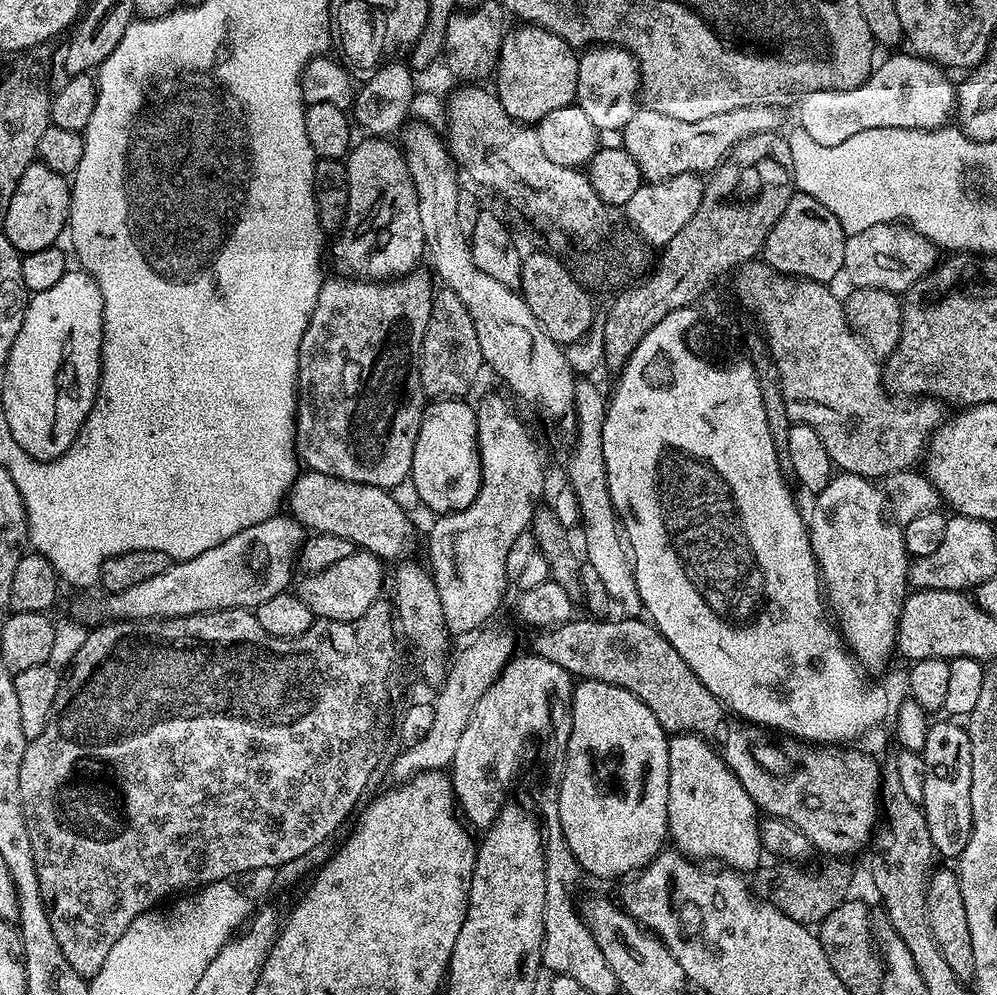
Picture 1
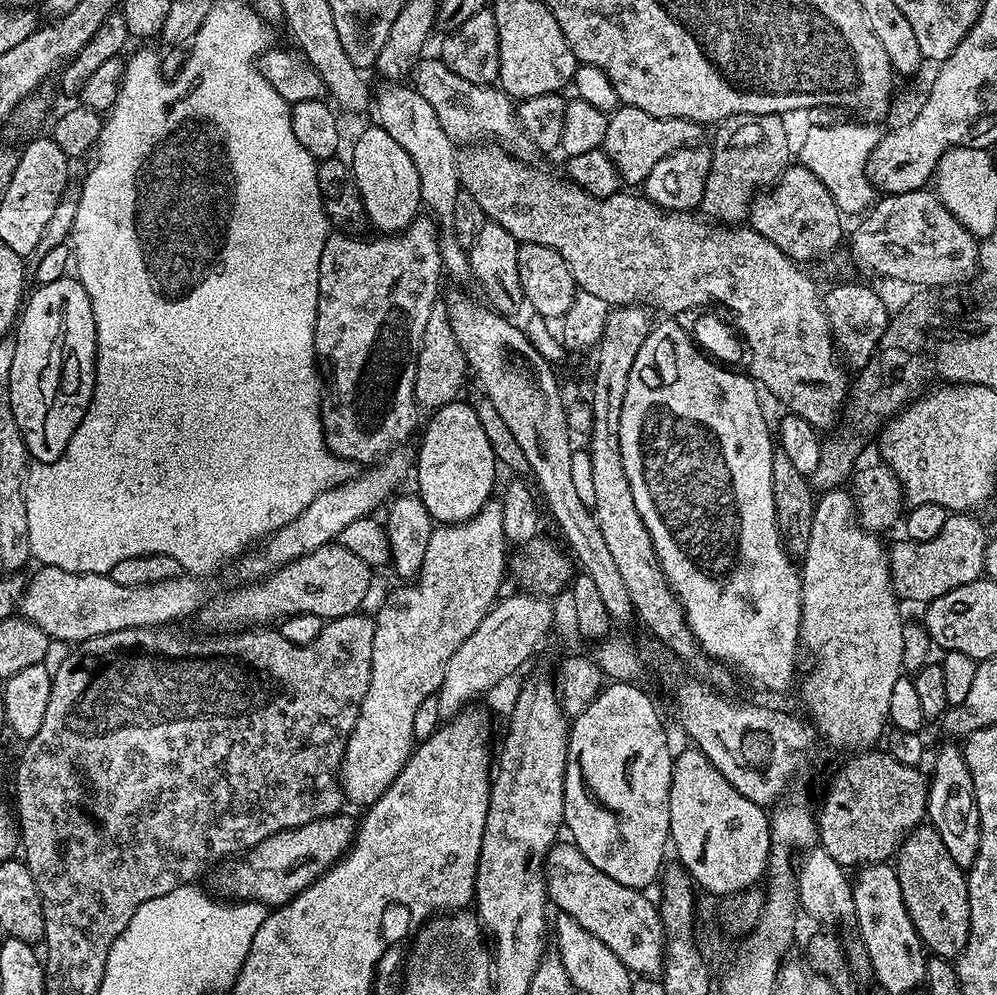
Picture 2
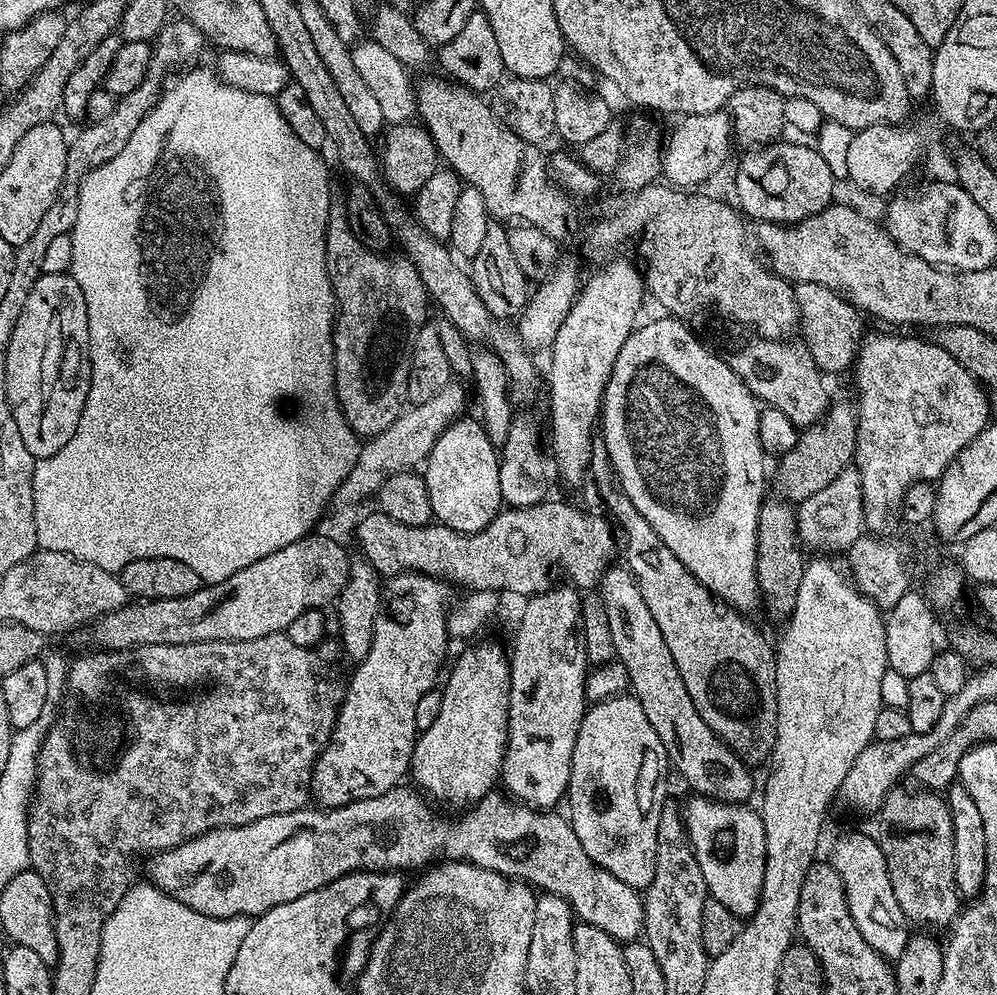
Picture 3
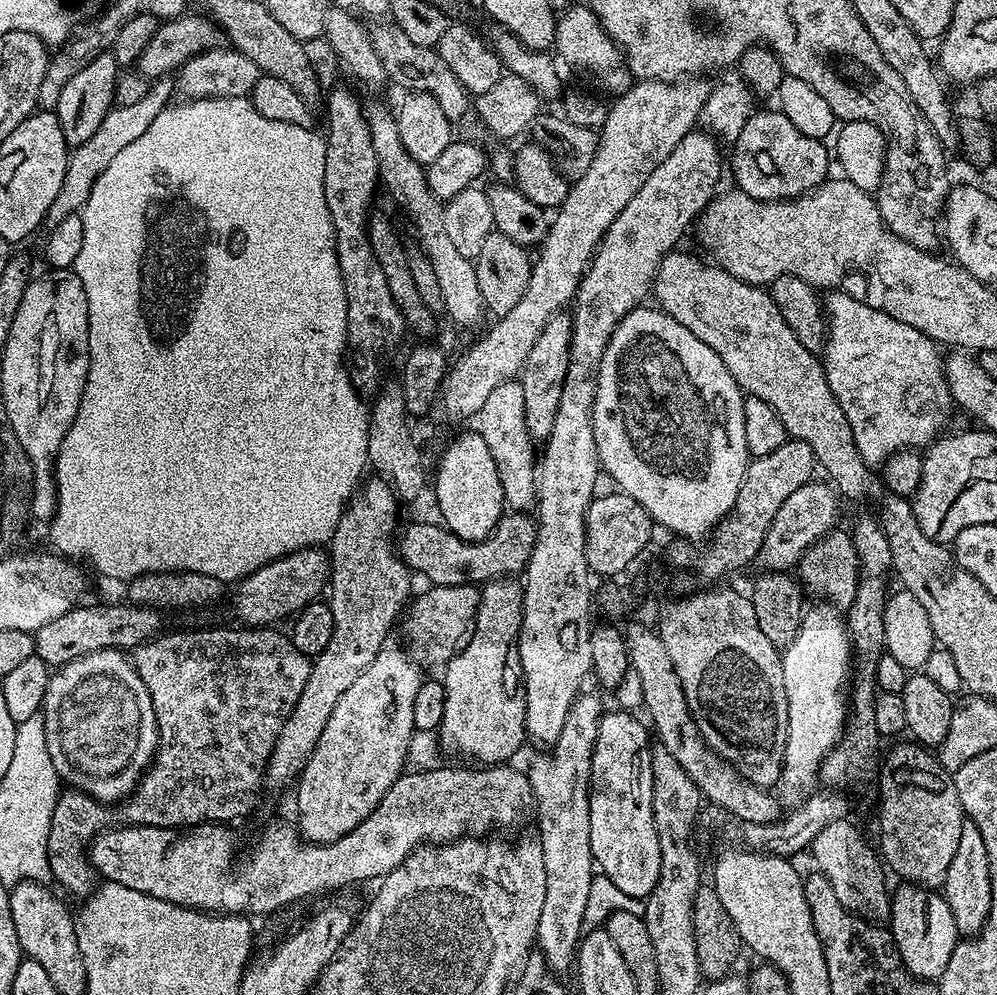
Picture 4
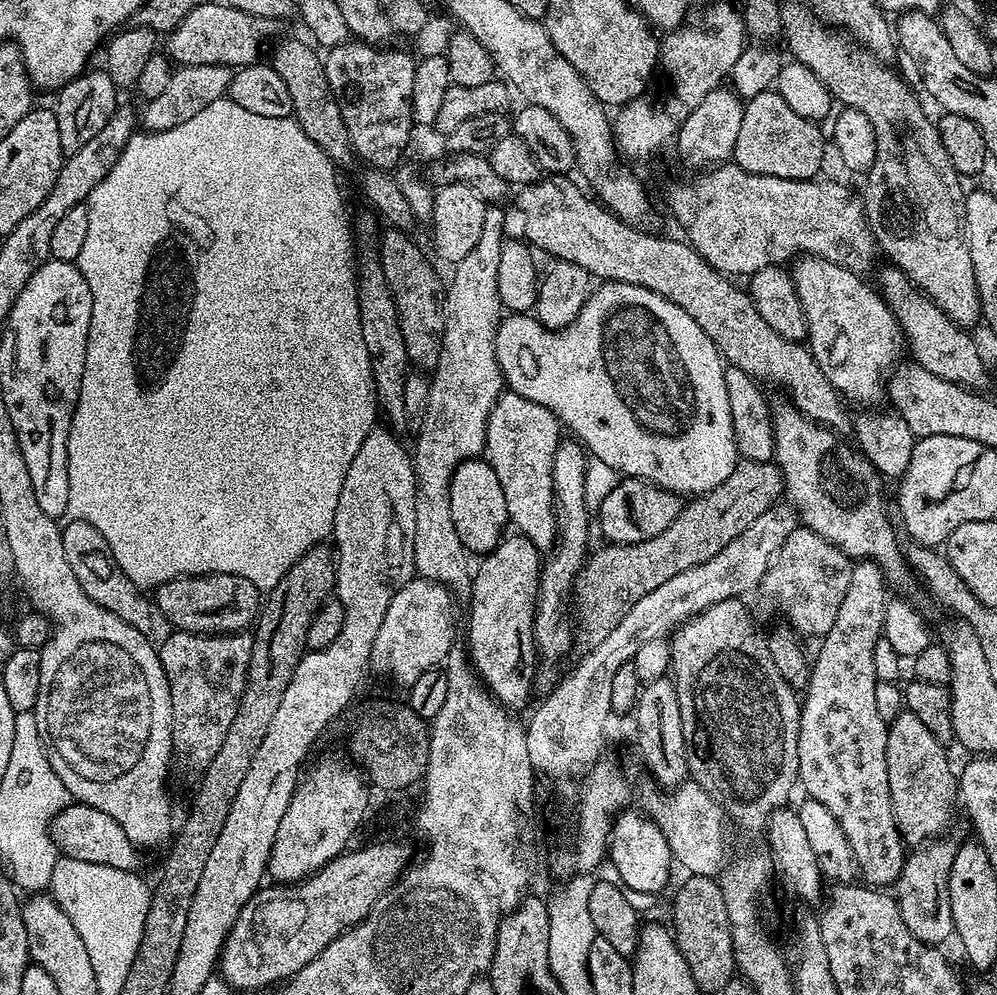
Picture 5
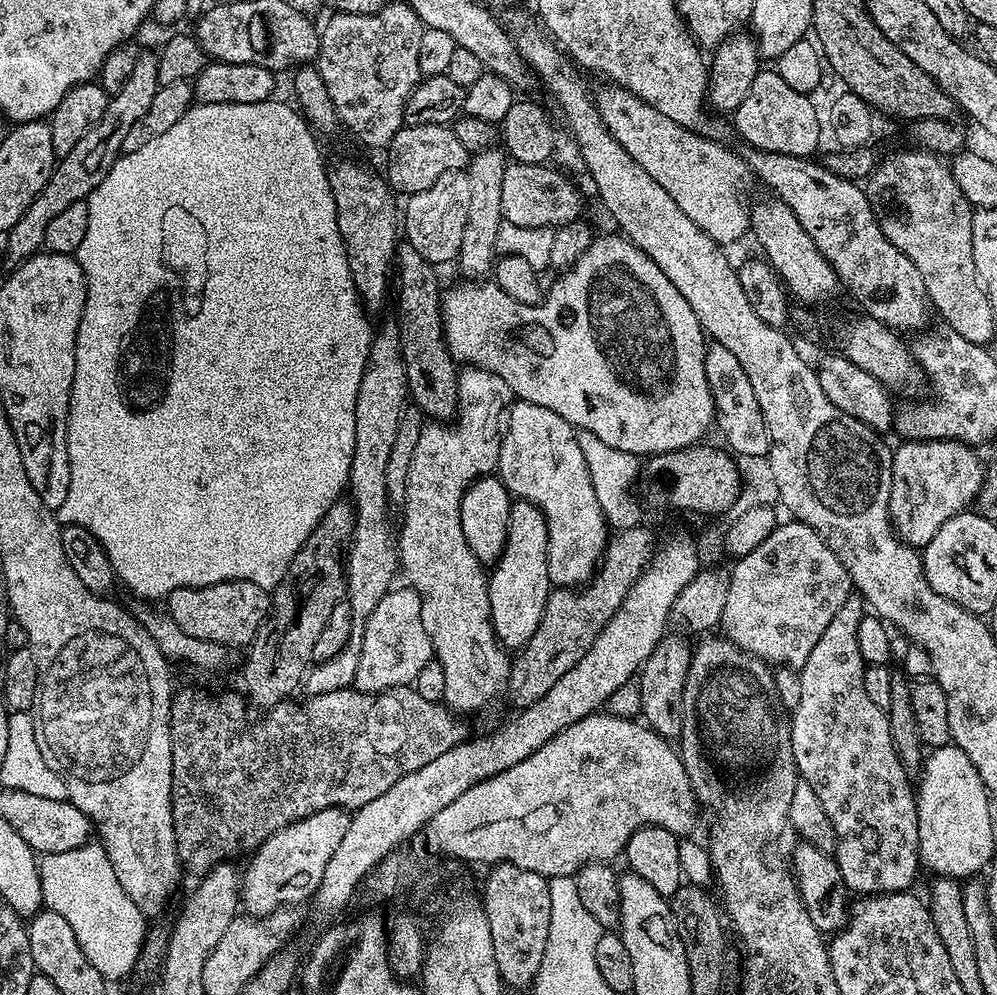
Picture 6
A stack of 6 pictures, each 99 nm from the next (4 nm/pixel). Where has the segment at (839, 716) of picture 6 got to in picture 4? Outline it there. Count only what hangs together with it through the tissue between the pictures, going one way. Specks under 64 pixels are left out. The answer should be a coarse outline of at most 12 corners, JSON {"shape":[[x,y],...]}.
{"shape":[[875,515],[850,535],[860,563],[846,609],[850,715],[820,767],[829,789],[878,768],[876,664],[885,655],[890,542]]}

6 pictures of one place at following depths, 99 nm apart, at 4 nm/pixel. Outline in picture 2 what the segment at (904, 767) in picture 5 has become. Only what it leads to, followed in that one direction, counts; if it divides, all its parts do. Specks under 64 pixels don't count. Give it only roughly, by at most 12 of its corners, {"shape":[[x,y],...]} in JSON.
{"shape":[[930,826],[897,848],[896,876],[923,947],[960,955],[965,871]]}

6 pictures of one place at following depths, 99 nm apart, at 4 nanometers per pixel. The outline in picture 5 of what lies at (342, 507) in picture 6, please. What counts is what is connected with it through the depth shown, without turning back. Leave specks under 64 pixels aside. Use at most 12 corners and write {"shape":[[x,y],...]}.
{"shape":[[312,548],[262,604],[248,684],[196,804],[225,819],[336,590]]}

